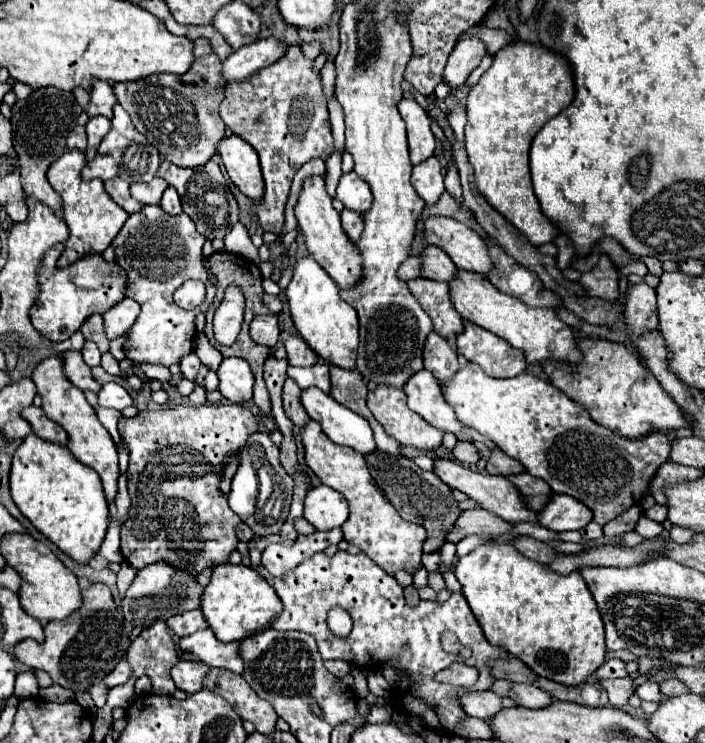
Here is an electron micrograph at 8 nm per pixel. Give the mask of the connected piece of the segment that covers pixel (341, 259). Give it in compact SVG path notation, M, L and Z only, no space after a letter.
M311 176L303 184L303 192L299 196L299 204L295 208L295 216L299 220L299 230L305 236L307 248L311 256L321 264L321 268L333 278L333 282L341 290L349 290L355 286L355 282L363 272L363 258L359 258L359 252L355 250L355 244L345 236L345 230L341 228L339 212L331 206L331 196L325 190L325 182L321 176Z

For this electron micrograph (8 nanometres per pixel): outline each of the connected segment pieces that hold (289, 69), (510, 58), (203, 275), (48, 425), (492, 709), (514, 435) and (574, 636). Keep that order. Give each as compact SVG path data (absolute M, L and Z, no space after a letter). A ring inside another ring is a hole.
M291 46L281 60L255 72L251 78L239 80L239 82L229 82L225 100L221 102L221 108L219 108L219 114L225 122L225 126L229 126L237 136L241 136L245 142L249 142L259 154L263 178L265 178L265 196L257 202L255 210L257 210L259 222L265 232L281 234L281 230L285 226L285 204L289 198L289 188L291 188L291 180L293 180L295 172L305 162L309 162L313 158L327 160L335 152L331 124L329 124L329 112L327 112L327 98L323 94L321 74L313 70L313 64L315 64L313 60L303 56L299 46Z
M523 40L511 42L493 56L491 68L481 76L477 86L471 88L467 96L467 126L465 126L465 146L469 162L475 170L475 184L487 202L501 212L517 230L521 230L531 244L541 246L551 242L557 234L557 226L541 212L537 196L531 186L529 151L535 134L545 126L547 120L557 116L563 108L573 102L575 80L571 66L559 52L545 48L541 44L529 44Z
M143 206L141 212L129 214L127 222L123 224L123 228L119 230L119 234L113 240L113 248L115 248L115 260L117 264L127 272L127 288L125 288L125 298L131 298L135 302L139 302L141 312L135 320L135 326L131 326L131 330L127 332L127 358L133 362L151 362L151 364L163 364L163 366L171 366L175 362L179 362L185 354L189 354L193 350L193 336L195 336L195 316L197 312L203 312L211 306L213 296L215 296L215 286L209 284L209 276L207 270L203 266L203 244L205 244L205 236L197 232L193 220L187 214L165 214L161 206ZM185 280L201 280L205 282L207 294L205 294L205 302L197 308L197 310L181 310L175 302L173 302L173 292L185 282Z
M27 406L21 412L21 416L31 424L33 434L37 434L41 440L55 442L55 444L61 444L61 446L67 444L67 432L59 424L55 424L53 420L49 420L41 408Z
M491 690L469 692L469 694L463 694L463 708L467 710L467 716L489 718L501 710L501 698Z
M471 362L465 368L461 368L447 386L443 386L443 396L455 410L459 422L463 422L469 428L475 428L479 434L495 442L499 450L519 460L525 466L525 470L535 478L545 478L551 490L569 494L575 500L583 502L587 508L593 510L593 520L601 526L615 520L631 506L639 504L645 498L649 482L659 470L659 466L669 460L671 446L663 432L651 432L645 438L633 440L623 438L593 422L587 414L587 408L567 398L551 382L535 378L533 374L519 374L515 378L495 380Z
M511 542L481 544L471 554L459 558L453 572L463 586L463 596L467 598L485 638L525 662L535 674L565 686L579 686L605 662L607 648L603 620L581 574L553 574L543 564L519 554Z

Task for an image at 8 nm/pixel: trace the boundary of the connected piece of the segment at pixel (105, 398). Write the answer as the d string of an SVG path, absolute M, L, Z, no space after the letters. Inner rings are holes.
M109 382L105 384L99 394L97 394L97 404L103 408L113 408L113 410L123 410L125 406L131 406L131 396L129 392L117 384L117 382Z

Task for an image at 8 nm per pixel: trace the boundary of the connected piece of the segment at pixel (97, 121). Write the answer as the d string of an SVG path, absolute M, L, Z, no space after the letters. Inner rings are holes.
M89 118L85 130L87 130L87 150L85 150L85 156L87 160L93 160L95 154L97 154L97 148L103 140L103 136L109 132L111 128L111 122L107 118Z

